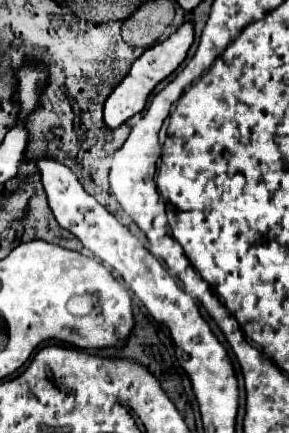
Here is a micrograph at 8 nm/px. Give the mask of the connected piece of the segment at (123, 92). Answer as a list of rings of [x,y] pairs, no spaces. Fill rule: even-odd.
[[[183,23],[169,39],[165,39],[163,43],[157,43],[153,47],[149,47],[131,67],[131,71],[127,73],[127,77],[113,89],[113,93],[107,97],[105,101],[105,109],[103,109],[103,119],[107,129],[117,129],[119,125],[123,125],[129,117],[137,115],[143,111],[143,107],[147,105],[147,97],[149,93],[155,89],[155,85],[159,81],[163,81],[167,75],[171,75],[187,57],[187,51],[193,43],[193,25],[191,23]]]

